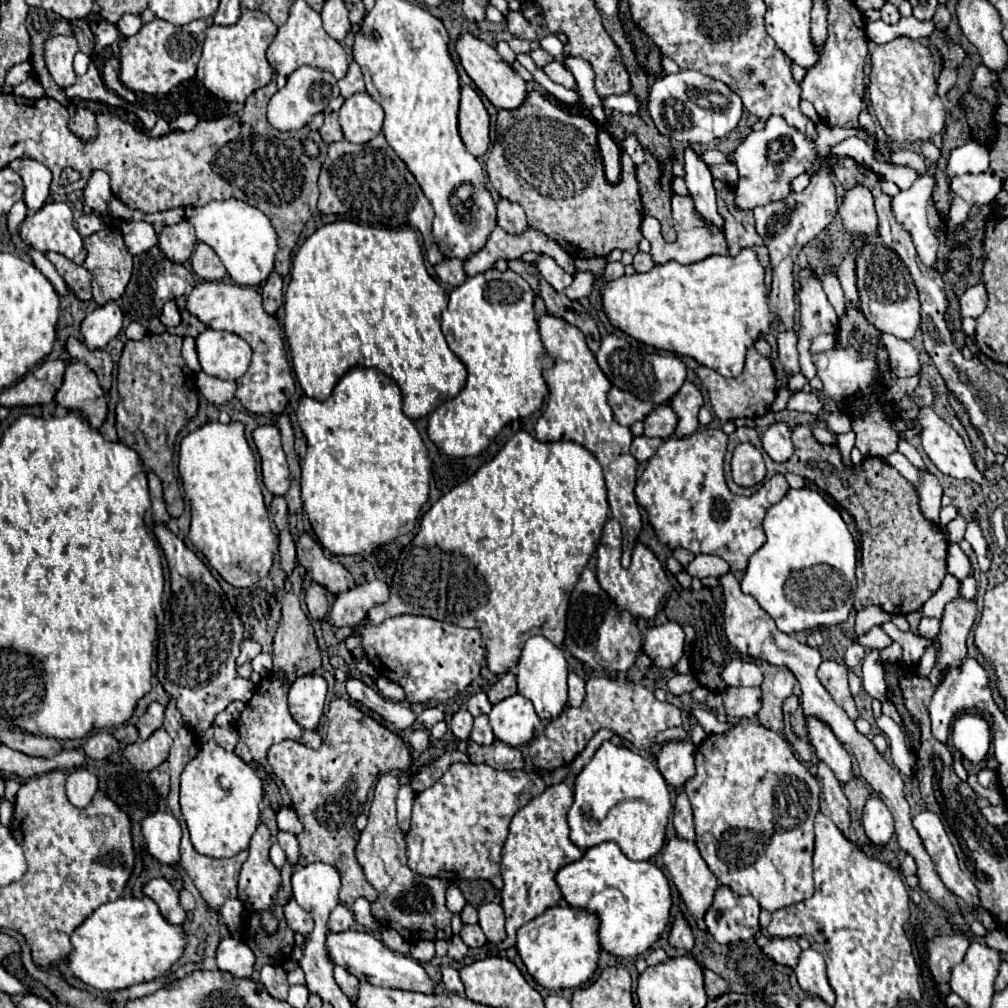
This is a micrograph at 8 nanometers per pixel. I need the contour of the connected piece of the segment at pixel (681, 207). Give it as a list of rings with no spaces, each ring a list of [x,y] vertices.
[[[673,195],[671,199],[673,203],[673,227],[677,231],[677,241],[675,243],[667,243],[661,233],[659,233],[659,221],[645,217],[641,231],[643,237],[651,243],[651,257],[655,265],[663,265],[667,261],[677,261],[681,265],[691,265],[691,263],[699,263],[711,255],[727,255],[727,241],[723,231],[715,229],[713,225],[707,225],[693,209],[693,201],[691,197],[681,197],[681,195]]]

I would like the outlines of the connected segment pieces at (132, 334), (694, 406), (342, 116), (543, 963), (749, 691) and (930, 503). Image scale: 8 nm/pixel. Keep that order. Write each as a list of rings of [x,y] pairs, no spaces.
[[[129,323],[127,325],[127,329],[125,329],[125,335],[127,335],[127,339],[135,339],[135,341],[139,341],[139,339],[143,339],[145,335],[147,335],[147,331],[145,331],[145,327],[141,325],[141,323]]]
[[[685,381],[685,385],[679,389],[679,393],[671,399],[671,407],[679,417],[679,425],[675,429],[675,435],[679,439],[699,431],[701,425],[697,421],[697,413],[703,407],[703,395],[695,383]]]
[[[355,93],[345,99],[339,111],[339,123],[343,135],[351,143],[367,143],[381,133],[383,109],[369,93]]]
[[[549,907],[543,915],[517,929],[517,951],[529,975],[545,989],[585,985],[599,967],[599,917],[581,907]]]
[[[727,687],[721,695],[723,695],[723,707],[727,717],[755,719],[755,715],[761,709],[759,687]]]
[[[899,451],[887,455],[885,461],[915,485],[915,489],[919,493],[919,503],[923,505],[923,515],[929,521],[939,523],[939,509],[941,509],[941,497],[943,497],[943,487],[941,487],[939,479],[935,475],[931,475],[929,471],[917,469]]]

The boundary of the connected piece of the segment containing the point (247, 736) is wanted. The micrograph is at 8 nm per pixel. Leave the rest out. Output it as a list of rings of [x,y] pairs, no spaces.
[[[287,675],[273,677],[273,679],[263,679],[257,685],[255,695],[251,697],[251,701],[245,705],[245,709],[243,709],[243,713],[239,715],[239,721],[237,721],[237,731],[241,735],[241,741],[235,747],[235,753],[245,763],[265,761],[267,749],[273,743],[279,743],[283,739],[293,739],[293,741],[299,741],[299,743],[303,743],[307,747],[315,747],[315,749],[321,745],[319,731],[307,731],[299,723],[295,723],[295,719],[291,717],[289,707],[287,707],[287,693],[289,693]]]

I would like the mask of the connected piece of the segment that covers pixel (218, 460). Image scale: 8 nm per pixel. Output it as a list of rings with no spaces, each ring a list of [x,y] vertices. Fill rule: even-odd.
[[[207,421],[183,437],[179,475],[193,515],[189,539],[207,557],[209,565],[233,587],[247,587],[263,579],[273,565],[275,535],[259,487],[255,453],[245,439],[243,423]]]

